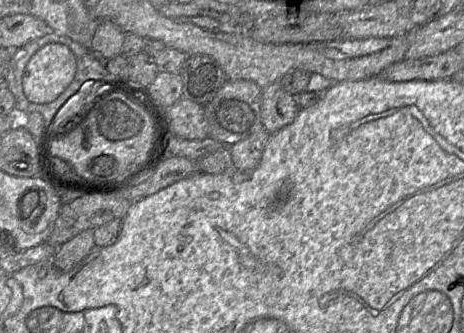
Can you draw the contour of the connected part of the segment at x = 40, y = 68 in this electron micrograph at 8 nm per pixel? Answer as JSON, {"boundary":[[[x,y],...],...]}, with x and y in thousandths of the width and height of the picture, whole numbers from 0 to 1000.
{"boundary":[[[103,129],[63,177],[47,228],[56,294],[75,312],[116,303],[155,246],[164,174],[134,129]]]}

